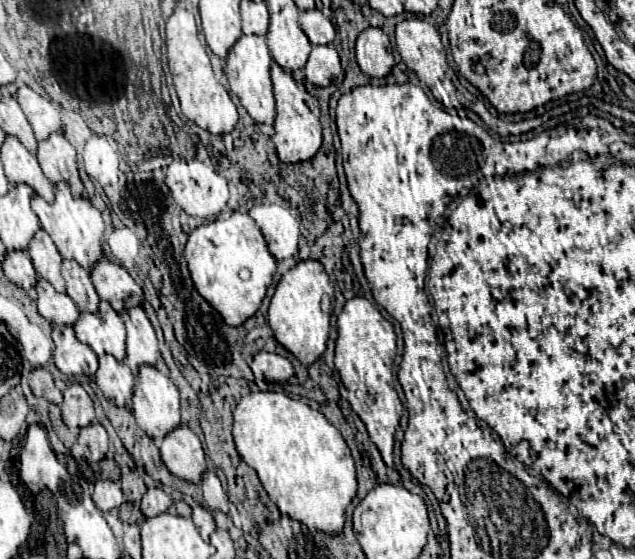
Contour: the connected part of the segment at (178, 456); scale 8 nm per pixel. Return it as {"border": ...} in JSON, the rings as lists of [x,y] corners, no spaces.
{"border":[[[176,426],[160,442],[160,454],[168,470],[188,482],[200,482],[202,472],[206,470],[204,450],[198,436],[190,426]]]}

